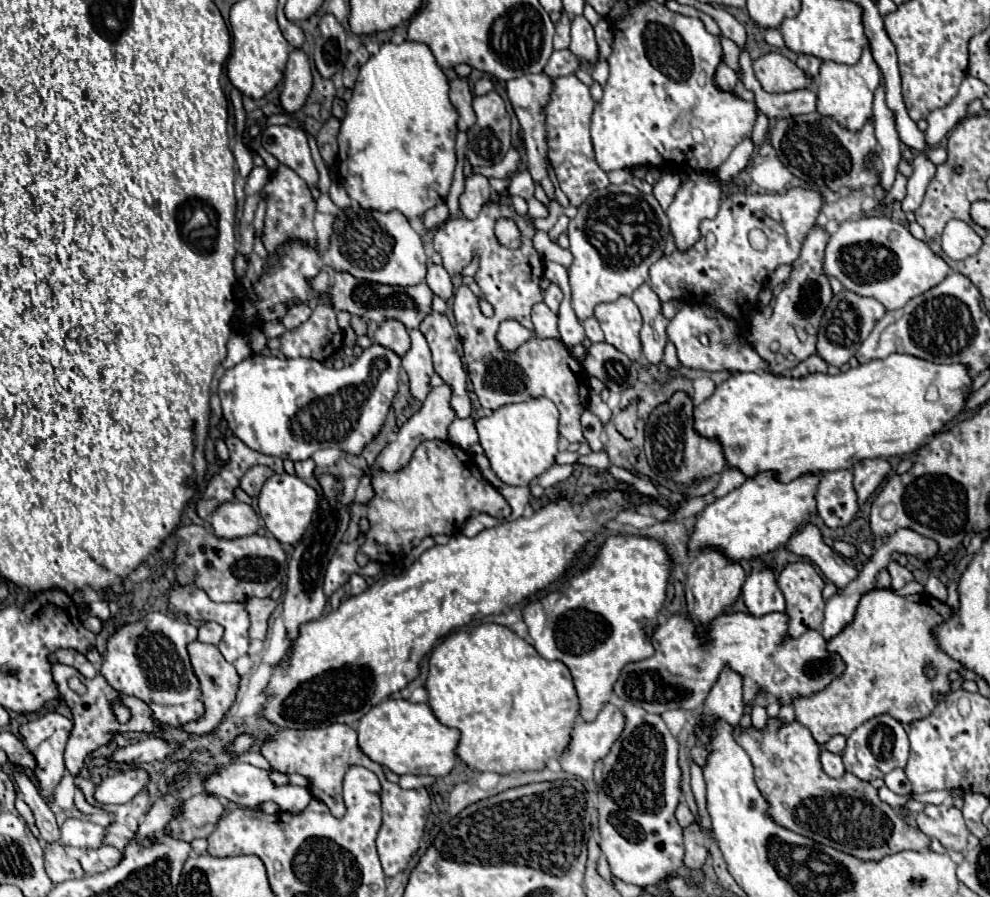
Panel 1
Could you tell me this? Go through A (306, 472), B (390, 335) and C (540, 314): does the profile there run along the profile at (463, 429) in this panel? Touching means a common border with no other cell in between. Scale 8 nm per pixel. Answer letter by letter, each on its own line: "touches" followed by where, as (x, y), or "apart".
A: apart
B: apart
C: apart

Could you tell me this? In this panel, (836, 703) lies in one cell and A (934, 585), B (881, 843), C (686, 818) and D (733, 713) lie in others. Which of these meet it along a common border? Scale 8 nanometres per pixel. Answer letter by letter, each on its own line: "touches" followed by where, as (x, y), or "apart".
A: touches (934, 596)
B: touches (809, 730)
C: apart
D: apart

